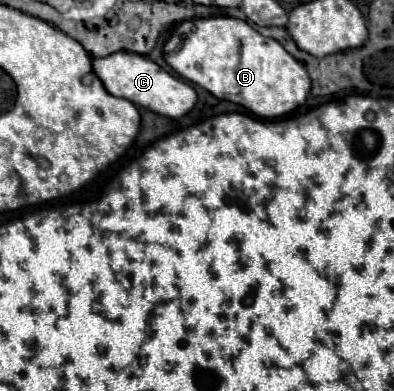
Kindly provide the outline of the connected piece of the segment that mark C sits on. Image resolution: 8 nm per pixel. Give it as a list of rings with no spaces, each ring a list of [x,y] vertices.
[[[120,51],[120,53],[112,53],[108,57],[94,59],[92,67],[94,67],[94,75],[102,79],[104,87],[112,95],[124,97],[148,111],[158,113],[158,115],[178,119],[178,117],[186,115],[196,105],[196,91],[186,81],[170,75],[168,71],[164,71],[162,67],[158,67],[152,59],[148,59],[144,55]]]

